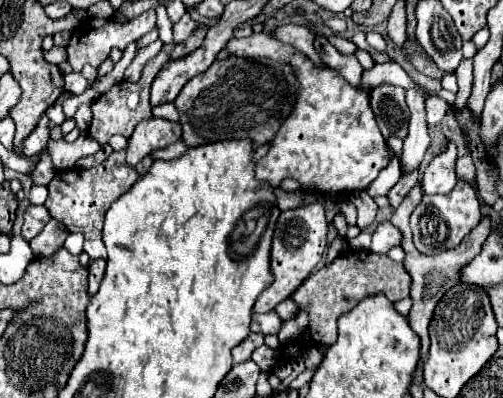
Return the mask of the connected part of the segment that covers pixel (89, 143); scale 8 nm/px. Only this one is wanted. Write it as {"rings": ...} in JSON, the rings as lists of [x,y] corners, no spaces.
{"rings":[[[85,132],[80,134],[76,142],[48,140],[48,150],[52,154],[52,162],[57,171],[74,168],[80,158],[94,154],[98,148],[98,142]]]}

